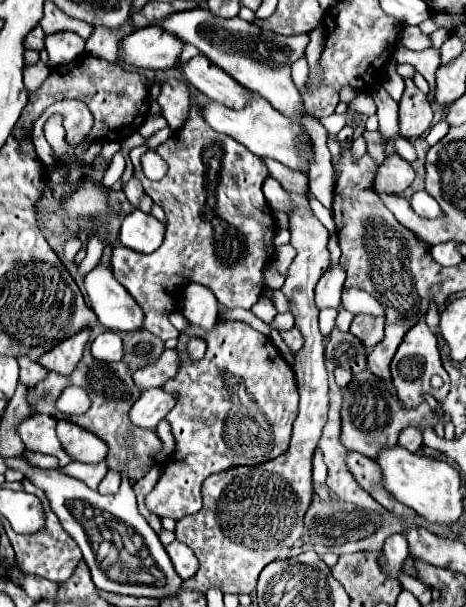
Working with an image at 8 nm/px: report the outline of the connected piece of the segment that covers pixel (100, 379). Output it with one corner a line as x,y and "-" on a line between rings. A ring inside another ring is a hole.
138,330
138,332
122,332
123,346
124,346
124,358
120,362
114,362
114,364
108,364
108,362
98,362
92,358
90,354
90,346
84,350
84,356
82,360
78,362
76,370
70,374
70,376
60,376
56,372
48,372
48,378
44,380
44,384
40,382
38,388
34,390
28,390
28,402
40,412
40,414
48,414
56,420
70,420
70,422
76,422
76,426
100,436
106,444
108,444
108,456
106,456
106,466
110,470
116,470
120,472
120,468
126,470
126,476
128,480
134,484
138,482
140,478
144,478
144,474
150,470
150,466
154,464
154,454
160,452
162,448
162,442
160,438
156,436
156,430
142,430
138,426
132,424
132,420
128,418
128,410
132,408
132,402
136,402
136,398
140,396
140,390
136,390
136,384
132,382
132,374
137,369
144,367
145,365
154,362
159,358
162,352
165,350
164,342
150,334
148,330
-
138,342
150,342
152,344
152,352
146,354
147,356
136,356
132,352
132,348
138,344
-
66,386
80,386
88,392
90,400
92,400
92,406
86,414
82,416
68,416
68,414
62,414
56,410
54,402
56,398
60,396
60,392
66,388

